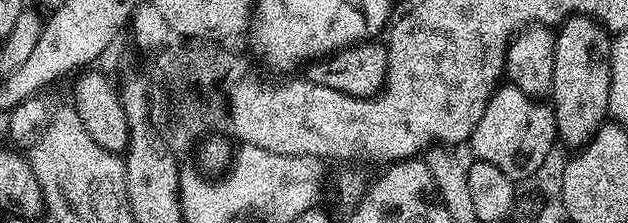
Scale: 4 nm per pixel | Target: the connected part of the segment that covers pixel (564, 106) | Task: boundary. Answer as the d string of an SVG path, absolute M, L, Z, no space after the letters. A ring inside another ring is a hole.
M571 16L558 25L549 103L555 110L555 130L562 147L585 147L608 119L612 43L607 29L590 16Z

